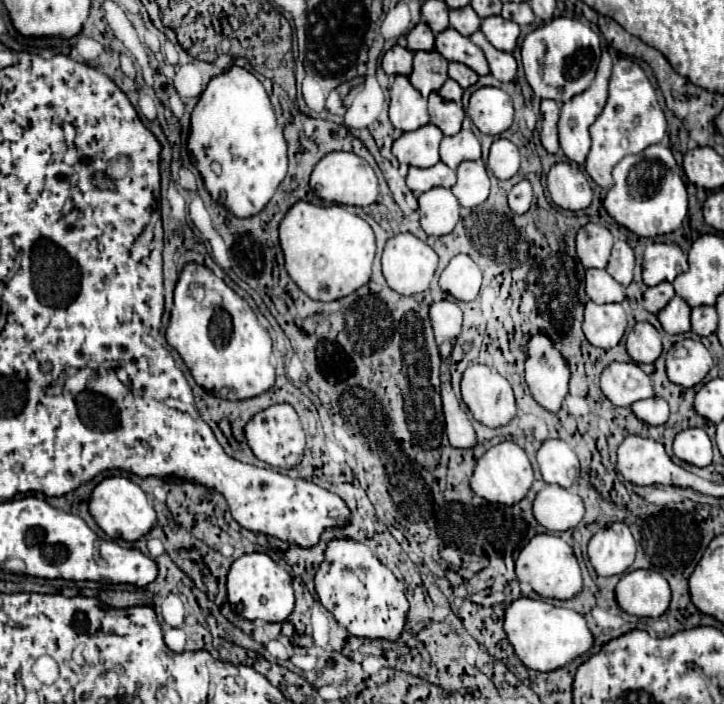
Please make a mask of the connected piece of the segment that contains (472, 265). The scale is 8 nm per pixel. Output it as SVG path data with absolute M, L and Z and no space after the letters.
M455 255L443 269L439 287L459 301L473 301L481 287L481 269L469 255Z

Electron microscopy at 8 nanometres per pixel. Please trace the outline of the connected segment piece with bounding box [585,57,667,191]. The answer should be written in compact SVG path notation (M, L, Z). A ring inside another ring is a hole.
M619 57L613 65L613 75L609 81L609 97L603 107L603 113L597 117L597 121L589 128L591 145L587 161L585 161L585 171L591 175L591 179L603 187L611 189L613 187L613 177L611 171L613 167L631 153L641 153L645 147L659 143L665 137L667 131L667 121L665 115L657 103L657 95L653 85L649 83L645 71L632 58ZM635 115L641 117L641 123L633 123Z

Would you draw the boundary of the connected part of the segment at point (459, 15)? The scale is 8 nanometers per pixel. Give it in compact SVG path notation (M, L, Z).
M471 5L463 7L463 9L451 9L449 11L449 23L455 31L459 31L461 35L469 37L471 33L475 33L481 25L481 19L477 17L477 13L471 9Z

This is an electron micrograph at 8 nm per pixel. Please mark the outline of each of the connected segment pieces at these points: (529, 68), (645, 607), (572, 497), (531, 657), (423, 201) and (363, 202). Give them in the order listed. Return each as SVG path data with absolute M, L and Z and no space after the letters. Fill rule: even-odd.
M554 18L551 23L541 25L535 31L531 31L523 39L523 45L521 45L523 69L525 69L525 77L527 77L533 93L541 99L553 99L557 103L565 103L573 95L579 95L579 93L583 93L585 89L591 87L591 81L595 77L595 71L597 71L599 57L601 57L601 39L599 39L599 35L589 25L577 21L576 18Z
M651 569L629 571L615 587L617 603L635 617L661 617L671 601L667 579Z
M545 485L533 501L535 519L549 531L567 531L577 527L583 513L581 497L561 485Z
M527 597L513 601L505 609L505 633L523 665L535 671L557 671L595 645L595 635L591 633L585 615Z
M429 189L427 193L419 195L419 215L421 227L427 235L447 235L459 221L459 201L451 193L451 189Z
M333 151L327 153L313 169L311 175L311 189L321 197L323 201L329 203L339 203L339 205L355 205L355 207L367 207L375 203L377 199L377 175L373 167L361 159L355 153L345 153L345 151Z

